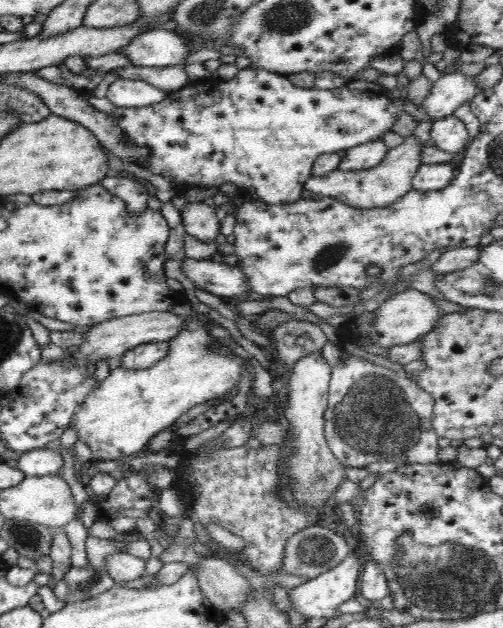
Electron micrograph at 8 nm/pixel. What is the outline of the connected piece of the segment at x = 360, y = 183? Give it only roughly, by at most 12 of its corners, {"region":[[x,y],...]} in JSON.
{"region":[[415,136],[370,170],[311,176],[304,189],[358,209],[390,207],[422,166]]}

